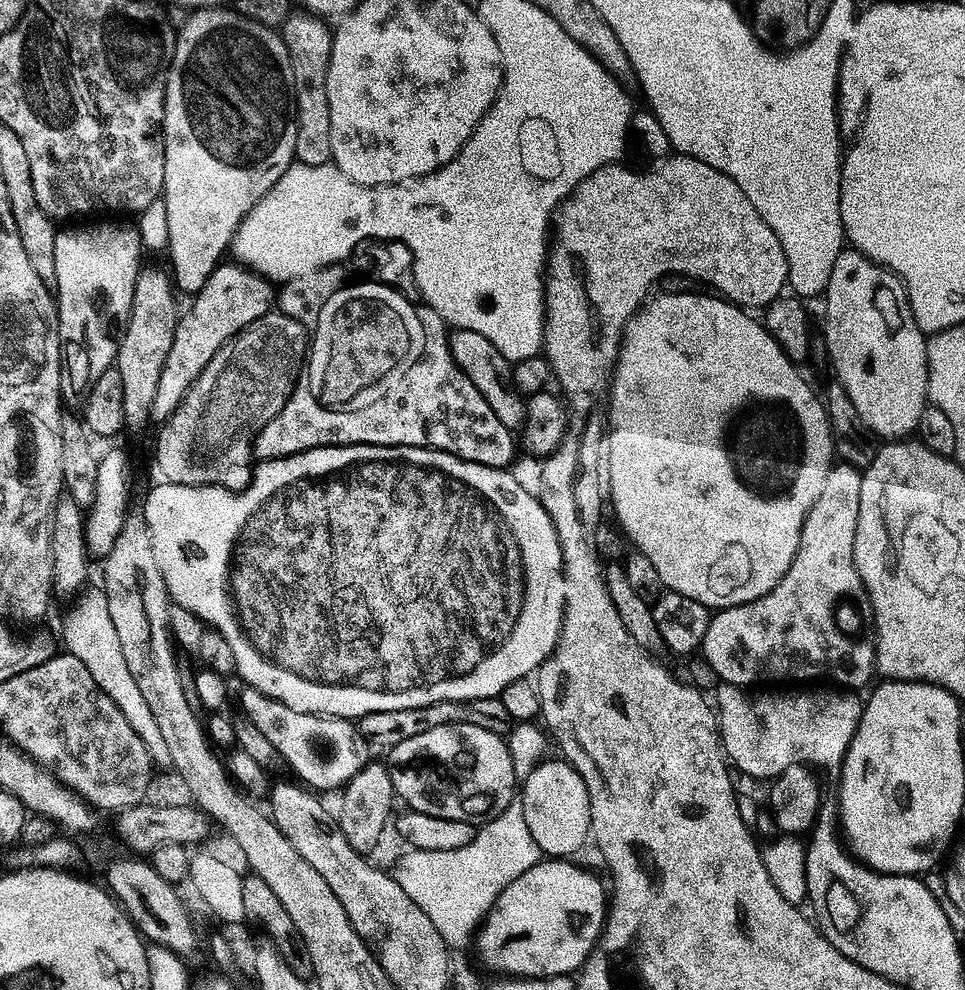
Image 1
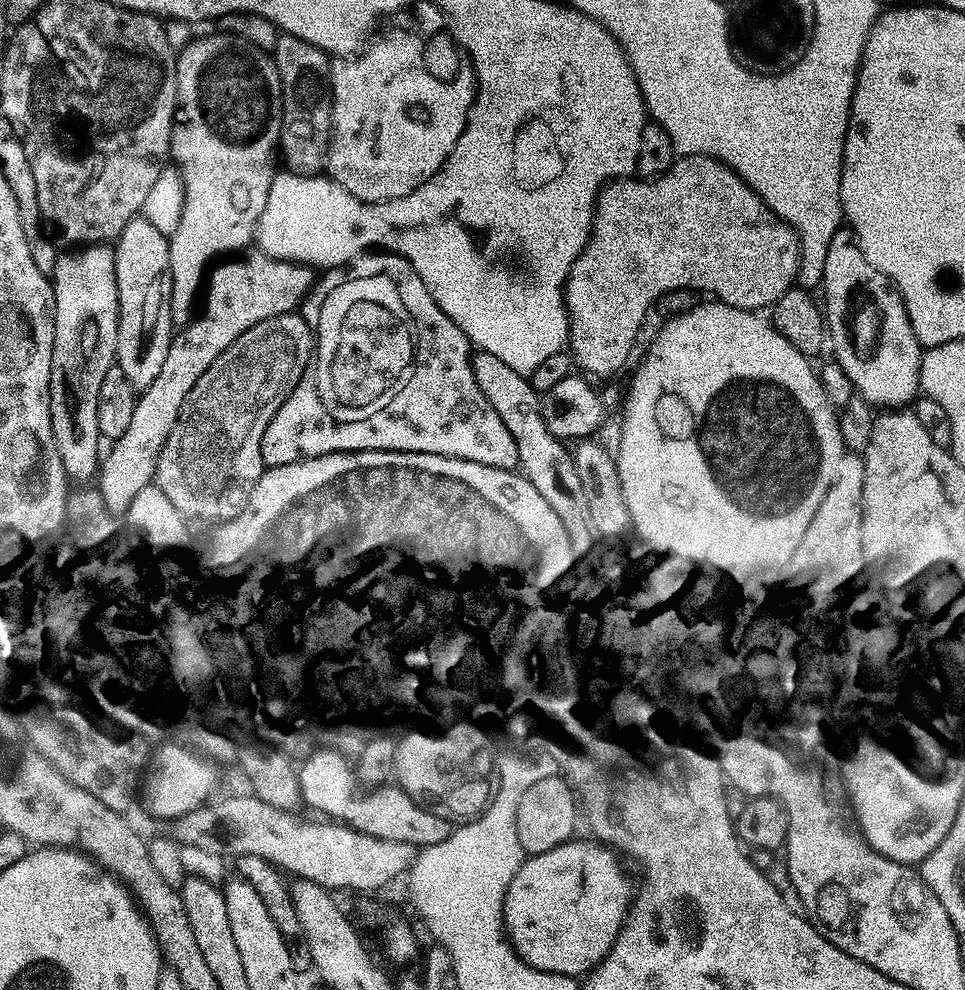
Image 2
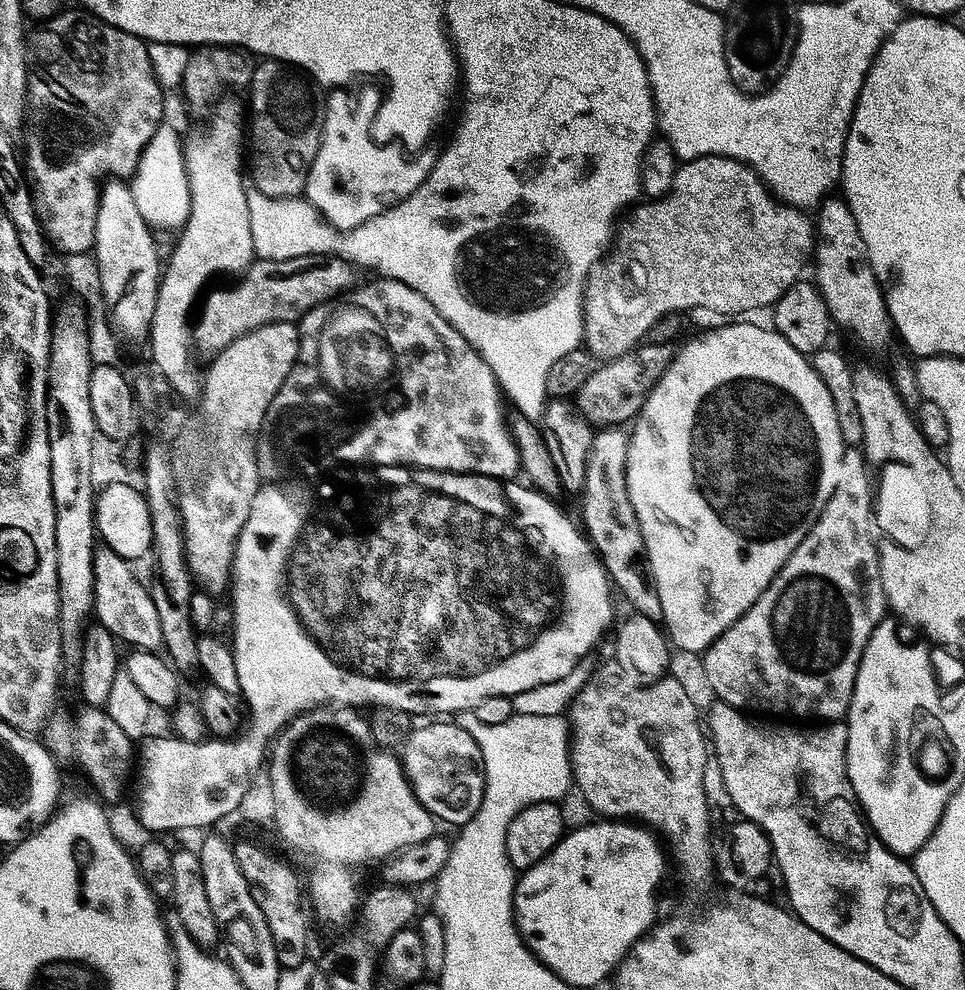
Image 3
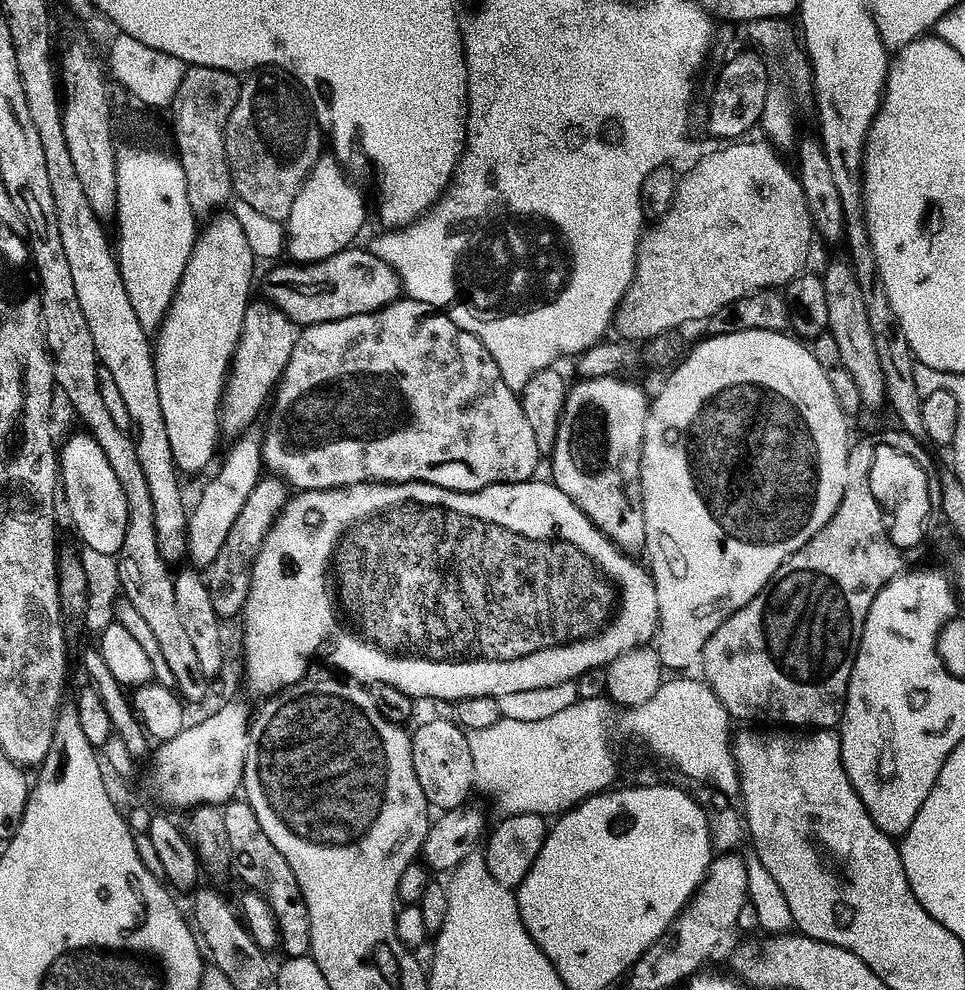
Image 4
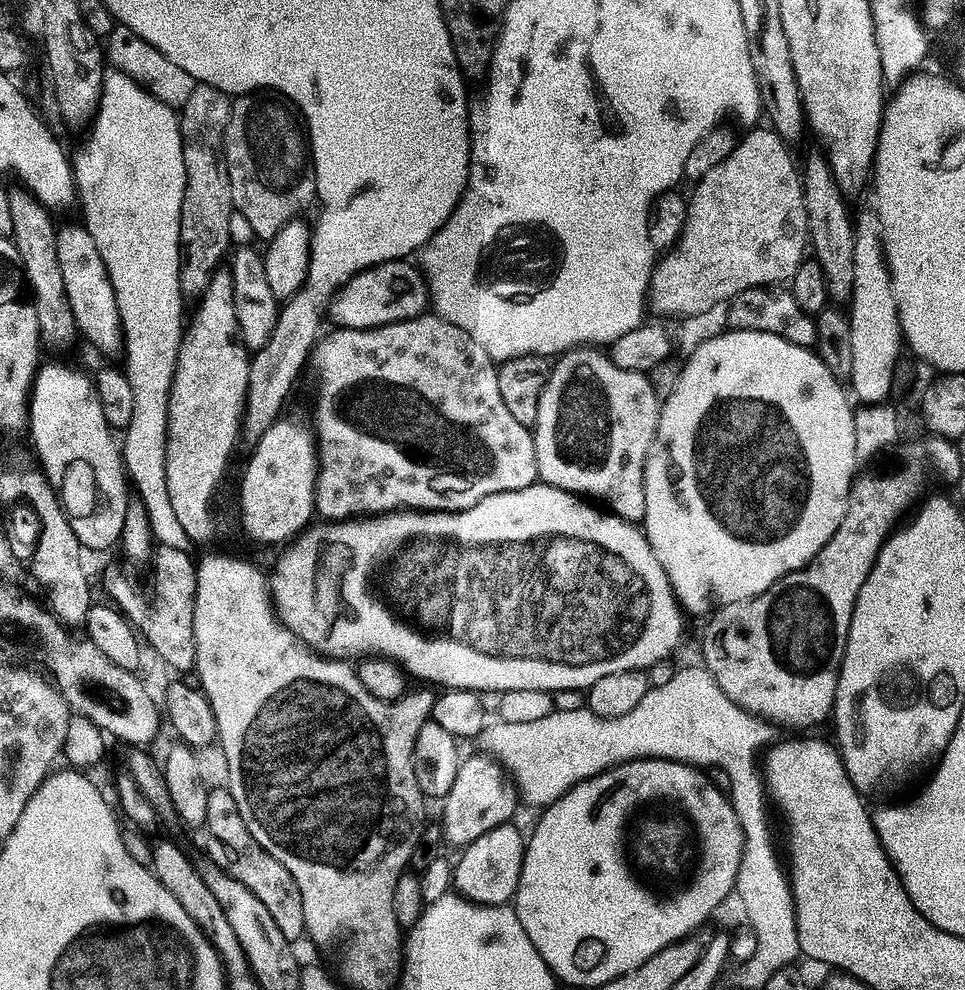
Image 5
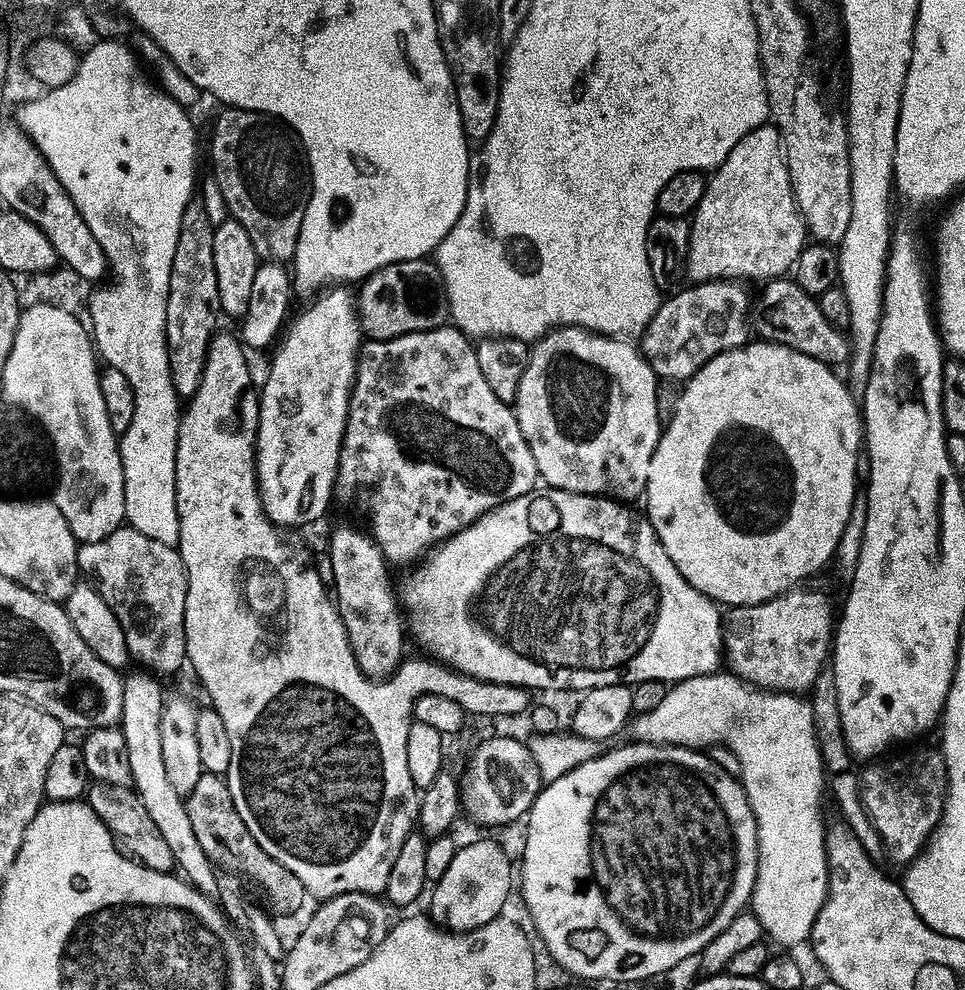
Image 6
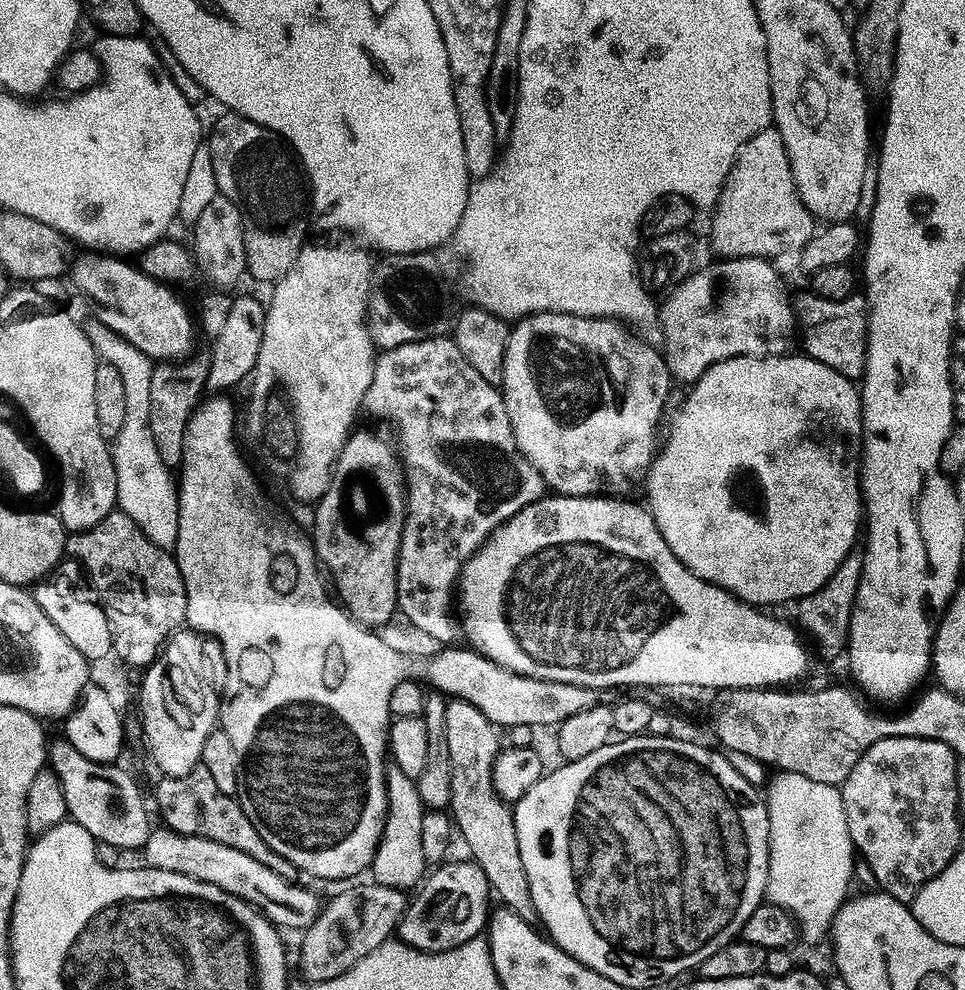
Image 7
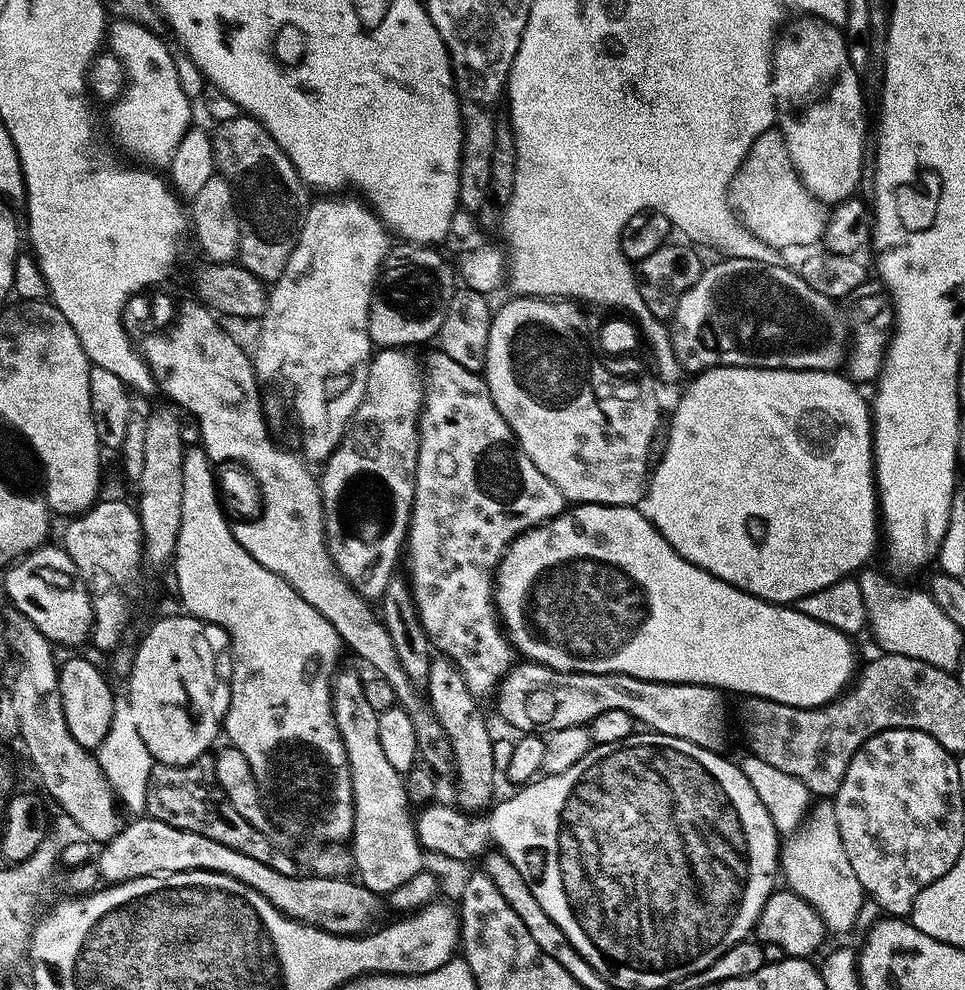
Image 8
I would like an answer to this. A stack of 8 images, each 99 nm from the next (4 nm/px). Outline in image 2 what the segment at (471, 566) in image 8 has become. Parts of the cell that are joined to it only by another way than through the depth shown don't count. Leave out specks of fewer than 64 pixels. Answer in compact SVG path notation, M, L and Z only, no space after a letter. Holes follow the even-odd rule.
M395 254L377 256L380 256L377 260L364 258L355 265L356 272L360 276L348 272L352 270L325 271L319 277L316 287L312 289L311 299L313 301L324 300L324 305L320 308L320 321L315 321L314 324L314 372L316 368L316 386L320 404L287 402L278 410L277 416L270 422L265 438L262 440L262 458L265 469L290 466L304 460L350 452L413 452L416 455L440 455L447 459L465 460L507 472L519 469L518 446L506 426L503 425L501 418L494 412L494 407L483 396L478 382L475 381L472 369L474 348L469 344L468 336L437 306L415 267L408 266L404 272L403 266L405 265L401 257Z

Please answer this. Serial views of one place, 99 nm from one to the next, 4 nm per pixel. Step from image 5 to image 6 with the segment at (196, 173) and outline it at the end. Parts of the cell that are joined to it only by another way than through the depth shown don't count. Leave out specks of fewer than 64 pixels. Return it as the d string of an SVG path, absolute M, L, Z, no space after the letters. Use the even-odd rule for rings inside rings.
M196 202L189 204L178 238L178 250L174 254L174 266L170 274L170 298L166 310L170 374L172 385L181 398L190 398L198 390L202 374L208 365L212 339L218 335L216 319L222 316L218 271L214 264L215 232L216 228L208 221L203 207Z

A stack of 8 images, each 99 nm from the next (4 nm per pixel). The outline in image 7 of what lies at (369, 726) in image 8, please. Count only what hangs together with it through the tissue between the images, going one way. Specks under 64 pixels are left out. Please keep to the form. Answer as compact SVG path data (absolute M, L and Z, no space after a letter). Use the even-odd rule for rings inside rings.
M392 766L387 769L388 820L384 823L384 836L380 839L370 872L371 875L376 875L373 876L375 883L409 890L408 888L412 887L415 889L425 879L430 868L430 861L424 853L422 838L426 809L420 797L417 781L413 777L411 780L404 772L407 771L400 766Z

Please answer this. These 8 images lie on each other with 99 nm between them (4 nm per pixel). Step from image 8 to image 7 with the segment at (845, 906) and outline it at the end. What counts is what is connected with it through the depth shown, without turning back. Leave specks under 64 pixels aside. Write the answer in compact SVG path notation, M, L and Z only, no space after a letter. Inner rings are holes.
M781 773L769 785L766 803L769 808L771 832L770 852L768 853L767 901L793 915L806 915L808 940L812 944L827 941L836 915L847 903L847 894L854 876L856 851L843 804L843 794L839 787L818 784L802 775Z

